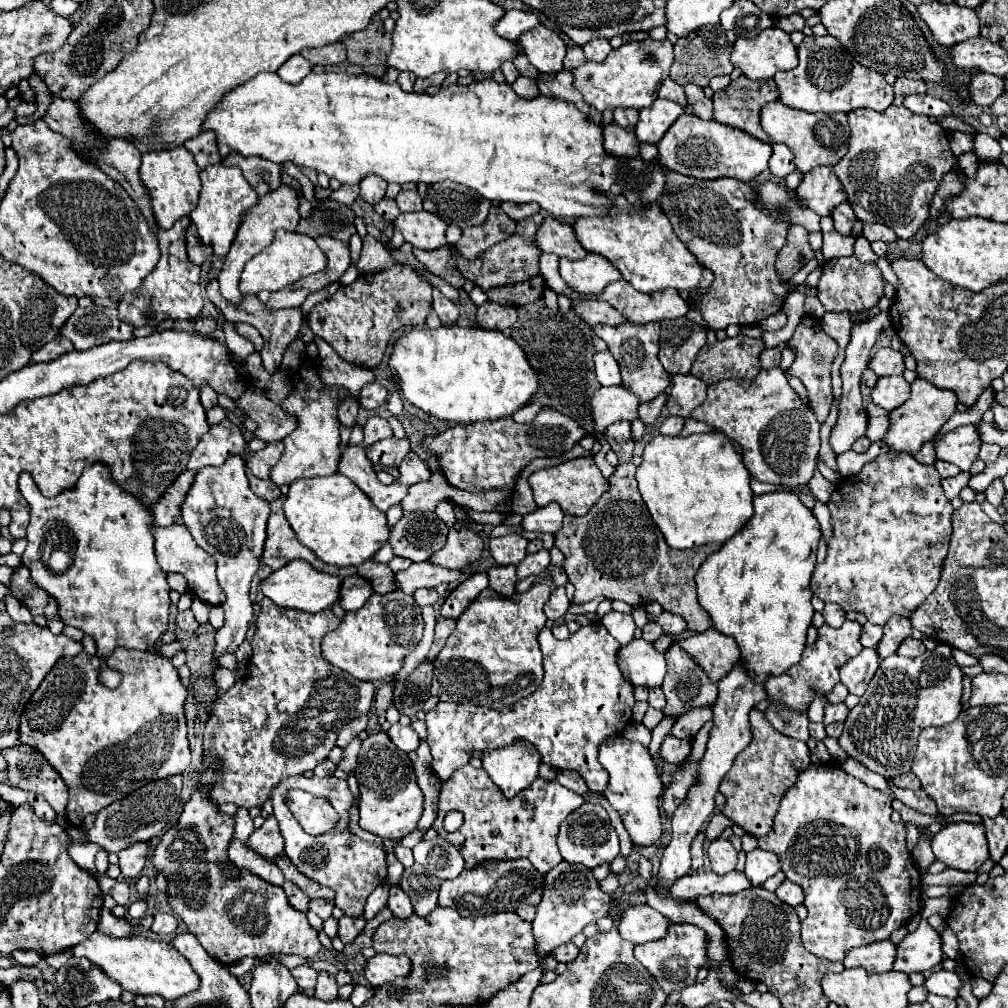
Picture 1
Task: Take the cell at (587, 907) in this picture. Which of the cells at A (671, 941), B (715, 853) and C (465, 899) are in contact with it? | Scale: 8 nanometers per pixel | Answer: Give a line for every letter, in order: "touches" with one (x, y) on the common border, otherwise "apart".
A: apart
B: apart
C: touches (542, 891)

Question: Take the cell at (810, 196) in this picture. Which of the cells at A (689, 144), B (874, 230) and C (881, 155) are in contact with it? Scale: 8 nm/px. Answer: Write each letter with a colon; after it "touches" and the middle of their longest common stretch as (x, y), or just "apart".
A: apart
B: apart
C: touches (840, 182)

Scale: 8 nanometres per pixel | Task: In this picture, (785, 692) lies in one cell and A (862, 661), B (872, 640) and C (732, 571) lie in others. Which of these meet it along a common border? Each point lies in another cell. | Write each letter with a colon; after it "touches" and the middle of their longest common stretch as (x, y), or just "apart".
A: touches (845, 663)
B: touches (860, 637)
C: touches (789, 668)

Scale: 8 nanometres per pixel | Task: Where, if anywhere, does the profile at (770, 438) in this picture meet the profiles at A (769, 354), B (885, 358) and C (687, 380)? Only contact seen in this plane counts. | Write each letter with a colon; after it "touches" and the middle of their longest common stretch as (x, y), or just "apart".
A: touches (770, 367)
B: apart
C: touches (702, 403)

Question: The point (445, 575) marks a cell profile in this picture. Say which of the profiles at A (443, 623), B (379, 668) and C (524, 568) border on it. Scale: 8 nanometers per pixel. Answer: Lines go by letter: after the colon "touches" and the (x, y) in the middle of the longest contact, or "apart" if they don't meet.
A: apart
B: touches (403, 592)
C: apart

